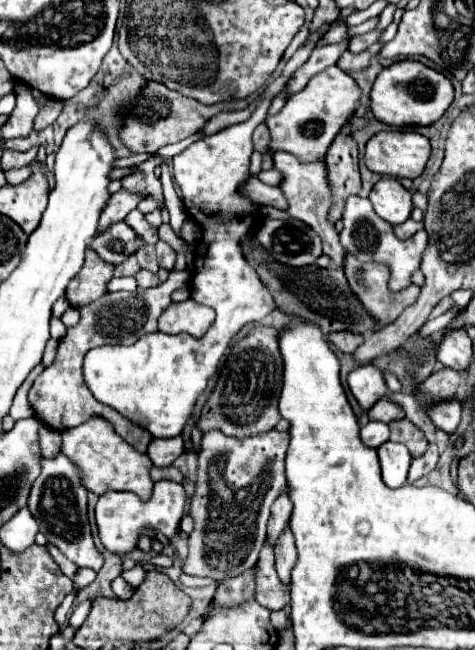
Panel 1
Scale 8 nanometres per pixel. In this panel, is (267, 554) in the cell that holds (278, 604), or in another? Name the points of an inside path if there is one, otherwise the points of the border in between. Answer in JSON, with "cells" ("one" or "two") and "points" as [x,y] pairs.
{"cells":"one","points":[[273,578]]}

